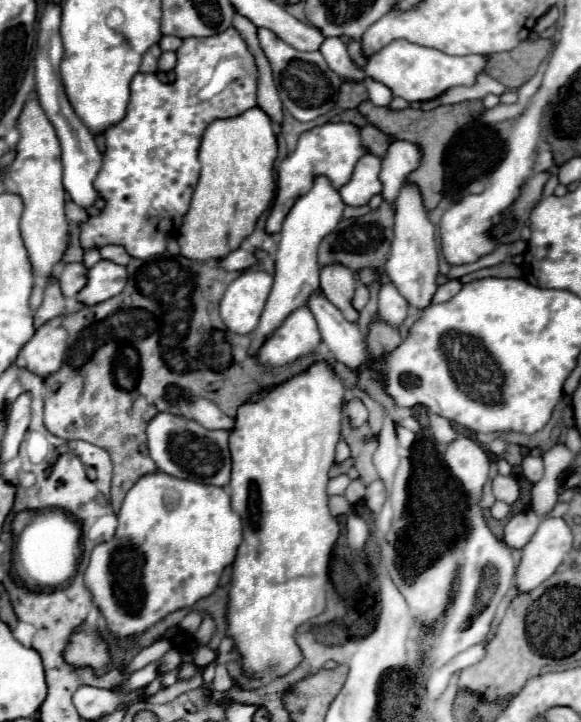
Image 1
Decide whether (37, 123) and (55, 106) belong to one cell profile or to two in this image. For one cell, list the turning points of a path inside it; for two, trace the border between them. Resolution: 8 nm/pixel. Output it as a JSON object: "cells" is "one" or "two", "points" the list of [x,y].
{"cells":"two","points":[[37,95],[38,103],[45,111],[49,122],[53,124],[60,142],[62,183],[67,197]]}

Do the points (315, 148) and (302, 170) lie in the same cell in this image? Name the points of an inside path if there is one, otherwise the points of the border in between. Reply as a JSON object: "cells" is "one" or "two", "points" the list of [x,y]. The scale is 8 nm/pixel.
{"cells":"one","points":[[303,158]]}

